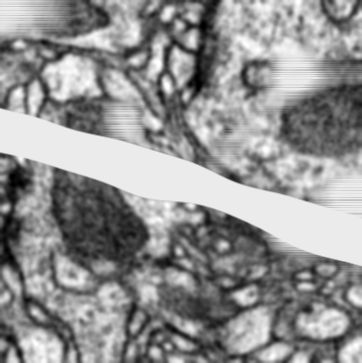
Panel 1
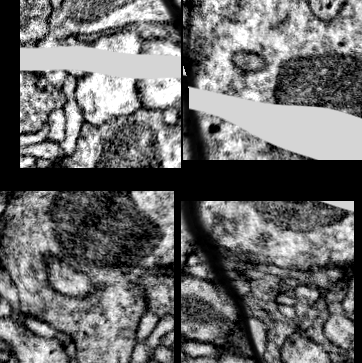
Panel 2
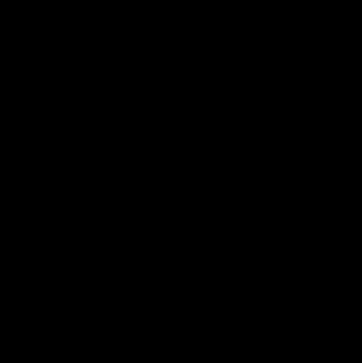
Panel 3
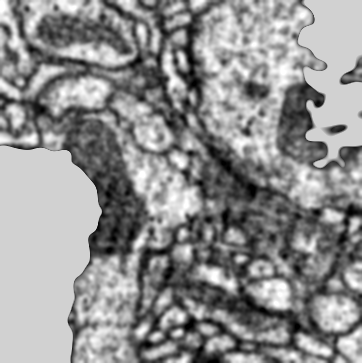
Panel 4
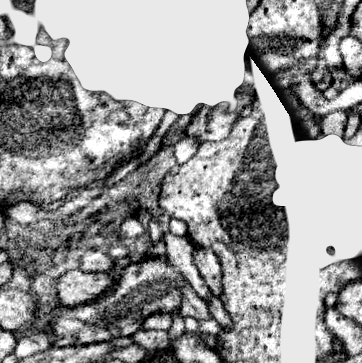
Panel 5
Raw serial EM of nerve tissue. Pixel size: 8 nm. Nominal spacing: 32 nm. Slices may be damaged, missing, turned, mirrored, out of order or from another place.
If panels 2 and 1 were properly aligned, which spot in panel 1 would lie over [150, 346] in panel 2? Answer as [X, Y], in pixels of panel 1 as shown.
[142, 340]

